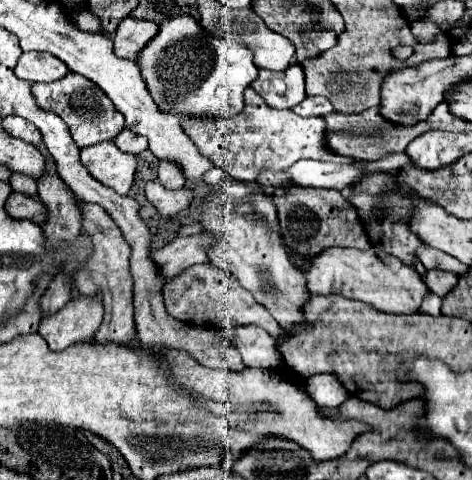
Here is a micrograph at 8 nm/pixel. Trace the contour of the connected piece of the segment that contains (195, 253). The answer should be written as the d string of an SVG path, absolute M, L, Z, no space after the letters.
M211 233L177 237L165 247L155 249L151 257L159 265L163 277L171 279L195 263L209 263L207 251L211 249L211 245L215 245L215 237L211 237Z

